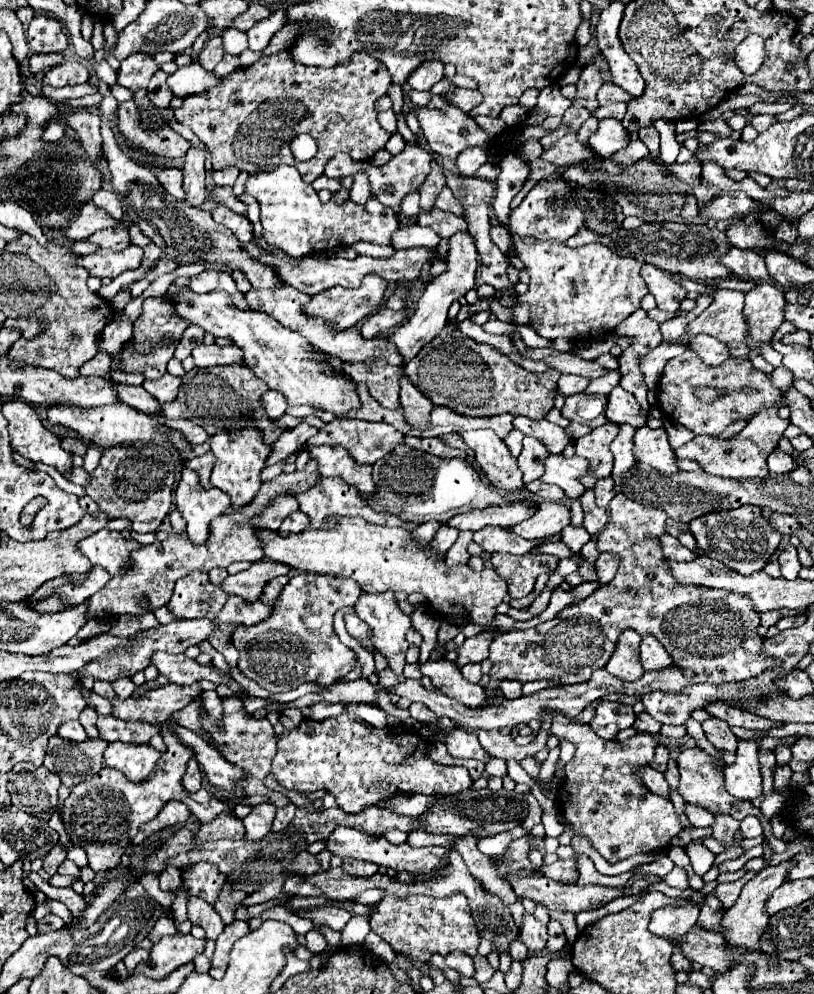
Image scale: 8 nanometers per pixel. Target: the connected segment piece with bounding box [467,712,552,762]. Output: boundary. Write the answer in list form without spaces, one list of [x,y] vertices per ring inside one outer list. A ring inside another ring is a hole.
[[[544,712],[539,720],[541,722],[539,736],[531,744],[527,744],[527,746],[513,744],[513,738],[499,734],[499,730],[471,730],[471,728],[467,728],[467,730],[477,734],[477,738],[479,738],[479,742],[485,748],[487,754],[503,758],[503,760],[517,760],[519,762],[525,756],[537,754],[543,746],[546,746],[549,728],[551,728],[552,724],[552,715],[549,712]]]

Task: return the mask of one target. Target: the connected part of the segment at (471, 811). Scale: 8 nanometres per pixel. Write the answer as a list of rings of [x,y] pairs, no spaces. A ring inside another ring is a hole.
[[[489,788],[483,790],[465,790],[459,794],[441,794],[435,796],[431,806],[415,816],[417,822],[421,822],[421,830],[435,834],[475,834],[477,838],[497,834],[503,830],[511,830],[519,826],[527,816],[527,802],[523,794],[509,792],[509,790],[499,790],[491,792]]]

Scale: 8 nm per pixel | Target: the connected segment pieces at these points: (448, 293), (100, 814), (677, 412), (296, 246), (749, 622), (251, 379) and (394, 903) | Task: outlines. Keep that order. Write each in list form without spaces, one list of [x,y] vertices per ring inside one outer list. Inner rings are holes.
[[[457,232],[449,240],[449,256],[447,256],[447,272],[437,276],[433,282],[427,284],[425,292],[421,294],[417,302],[415,314],[401,326],[395,328],[387,340],[397,348],[397,352],[403,358],[403,366],[425,346],[429,344],[445,326],[447,326],[447,310],[451,302],[455,302],[459,296],[463,296],[467,290],[475,286],[475,270],[477,270],[477,248],[473,244],[473,236],[469,232]]]
[[[169,720],[165,724],[165,732],[161,732],[163,742],[167,750],[161,754],[161,758],[155,764],[155,770],[149,774],[147,780],[143,782],[129,782],[119,770],[103,768],[101,772],[93,774],[89,780],[83,780],[77,784],[69,798],[63,804],[63,824],[65,830],[69,832],[71,840],[75,844],[81,844],[87,852],[89,866],[99,872],[99,870],[111,870],[121,862],[121,856],[129,842],[135,838],[137,830],[141,824],[153,820],[157,812],[169,802],[169,800],[179,800],[189,806],[193,818],[201,824],[213,822],[221,812],[231,812],[231,804],[215,798],[207,790],[199,790],[195,794],[185,792],[181,784],[181,776],[185,774],[187,762],[193,756],[193,752],[181,744],[177,736],[173,736],[167,728],[175,724],[175,720]]]
[[[687,350],[685,354],[669,360],[657,384],[657,404],[663,416],[671,422],[689,428],[693,434],[719,436],[729,424],[737,420],[749,420],[757,412],[777,406],[779,400],[781,392],[773,386],[771,374],[755,368],[749,360],[727,360],[725,364],[713,368],[703,364],[703,360],[693,350]],[[701,386],[717,388],[721,396],[717,396],[711,404],[703,404],[695,396]]]
[[[281,164],[271,172],[259,172],[249,176],[245,192],[251,194],[261,206],[263,240],[273,244],[287,256],[307,256],[315,252],[331,252],[339,246],[353,246],[357,242],[371,242],[389,246],[393,232],[397,232],[399,222],[391,208],[379,204],[371,196],[365,204],[355,204],[347,198],[343,204],[333,200],[321,202],[317,192],[303,182],[293,166]]]
[[[617,494],[609,504],[609,524],[605,530],[597,536],[597,548],[601,552],[613,552],[621,558],[619,570],[615,578],[597,588],[593,594],[589,594],[583,602],[571,604],[557,612],[553,620],[547,620],[539,626],[533,626],[529,630],[513,630],[505,632],[505,636],[499,636],[489,646],[489,660],[493,662],[491,668],[491,682],[485,686],[487,694],[493,696],[495,688],[499,688],[499,680],[519,680],[519,682],[531,682],[531,680],[555,680],[561,684],[579,684],[591,678],[591,672],[597,668],[603,668],[617,644],[619,634],[625,628],[637,630],[641,636],[653,634],[671,654],[673,662],[685,672],[695,674],[697,682],[711,682],[711,684],[727,684],[727,682],[741,682],[751,676],[759,676],[765,668],[771,668],[777,664],[777,660],[769,660],[769,656],[761,656],[761,644],[763,638],[757,634],[759,628],[759,614],[753,608],[753,602],[749,596],[741,596],[737,592],[725,592],[717,588],[693,588],[683,586],[665,572],[665,564],[669,560],[661,552],[659,538],[665,534],[665,512],[651,506],[641,506],[635,500],[627,498],[625,494]]]
[[[243,360],[241,364],[229,364],[229,366],[217,366],[217,368],[193,368],[183,376],[181,392],[177,394],[177,400],[163,404],[161,414],[165,418],[187,418],[195,424],[201,424],[211,436],[217,432],[241,432],[247,424],[253,424],[255,428],[261,428],[265,444],[271,448],[287,428],[281,428],[265,416],[265,408],[261,404],[261,394],[265,392],[265,384],[245,368]]]
[[[459,892],[445,898],[411,894],[407,898],[397,900],[393,896],[385,896],[371,914],[369,924],[371,930],[379,934],[391,948],[397,948],[399,954],[403,954],[417,966],[427,964],[433,954],[449,954],[455,950],[475,956],[481,940],[473,914],[469,912],[467,898]]]

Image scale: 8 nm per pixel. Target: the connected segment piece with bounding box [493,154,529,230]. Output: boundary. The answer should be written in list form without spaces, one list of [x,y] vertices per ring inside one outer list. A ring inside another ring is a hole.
[[[507,154],[499,162],[499,178],[495,182],[495,218],[501,226],[509,230],[509,214],[511,214],[510,204],[513,196],[521,190],[529,176],[529,166],[521,160],[517,154]]]

